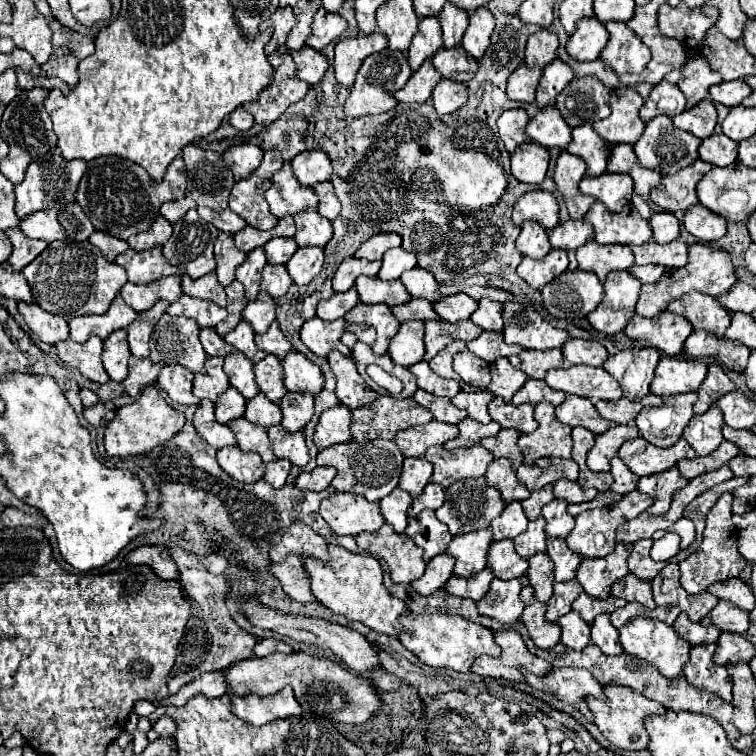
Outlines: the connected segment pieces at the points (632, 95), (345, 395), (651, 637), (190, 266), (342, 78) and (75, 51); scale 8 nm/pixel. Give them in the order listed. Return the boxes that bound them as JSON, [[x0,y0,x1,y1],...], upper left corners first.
[[593,88,645,144],[327,350,377,410],[619,618,691,678],[163,210,219,278],[333,32,387,88],[41,18,95,88]]

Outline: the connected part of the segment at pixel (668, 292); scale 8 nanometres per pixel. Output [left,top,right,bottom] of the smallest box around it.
[637,242,737,316]

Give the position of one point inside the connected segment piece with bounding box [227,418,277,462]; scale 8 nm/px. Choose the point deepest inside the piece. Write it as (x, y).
(251, 438)

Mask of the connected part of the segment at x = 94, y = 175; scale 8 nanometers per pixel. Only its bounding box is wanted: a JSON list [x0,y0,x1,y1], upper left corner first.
[75,156,187,240]

